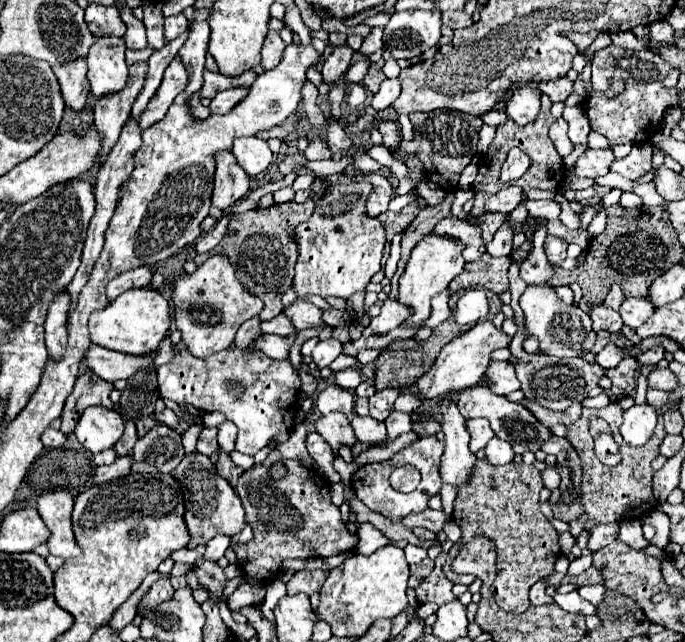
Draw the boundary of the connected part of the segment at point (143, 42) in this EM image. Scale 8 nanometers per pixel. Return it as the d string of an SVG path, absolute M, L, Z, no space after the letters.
M127 6L121 8L121 20L123 20L125 26L127 26L127 32L125 32L125 36L123 36L125 42L127 42L127 48L131 48L131 50L141 50L141 48L145 48L145 46L147 46L147 36L145 36L145 26L143 26L143 22L139 22Z

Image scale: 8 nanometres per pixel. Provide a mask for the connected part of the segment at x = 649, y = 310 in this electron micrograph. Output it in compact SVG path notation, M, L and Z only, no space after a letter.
M625 298L625 302L619 308L623 324L629 328L639 328L647 318L655 312L655 306L649 298Z

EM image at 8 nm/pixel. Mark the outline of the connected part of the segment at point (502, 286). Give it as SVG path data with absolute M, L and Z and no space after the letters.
M481 256L475 262L465 262L465 270L449 284L451 292L469 290L469 288L489 288L495 294L501 294L509 288L507 270L511 266L511 256L491 258Z

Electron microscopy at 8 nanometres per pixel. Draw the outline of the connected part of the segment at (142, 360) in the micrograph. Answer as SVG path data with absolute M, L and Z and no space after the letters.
M89 344L85 352L85 364L95 376L99 376L105 382L115 382L121 378L129 378L135 374L139 368L153 368L153 358L151 356L123 356L119 352L107 350L97 344Z

